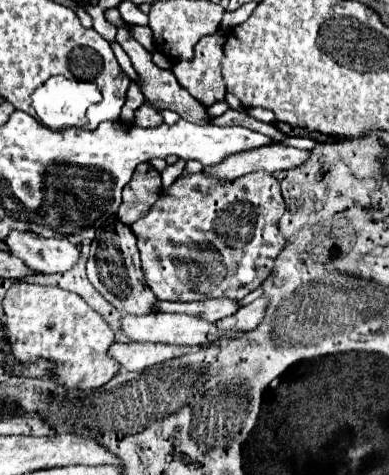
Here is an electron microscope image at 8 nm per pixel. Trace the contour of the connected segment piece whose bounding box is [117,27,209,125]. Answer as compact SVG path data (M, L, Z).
M125 27L117 29L117 43L119 43L119 45L125 49L125 53L131 57L131 63L133 63L133 67L135 67L135 71L137 71L137 77L139 77L141 91L143 91L143 95L145 95L145 99L147 99L149 105L153 105L155 109L171 109L171 111L179 113L185 121L193 121L193 123L201 123L201 125L205 125L205 123L209 121L209 115L207 115L205 107L203 107L199 101L195 101L195 99L187 93L187 89L183 89L183 87L177 83L177 79L173 77L173 73L171 73L169 69L161 69L161 67L157 67L157 65L153 63L151 53L131 37L129 29L125 29Z

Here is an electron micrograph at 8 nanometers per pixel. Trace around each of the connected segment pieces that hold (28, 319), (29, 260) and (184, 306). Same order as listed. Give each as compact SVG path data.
M15 283L9 287L3 299L5 309L5 327L11 339L11 351L17 361L35 361L37 357L45 357L53 363L57 363L55 379L63 383L65 387L79 387L79 389L95 389L105 385L113 375L119 371L119 361L111 359L107 355L107 347L115 343L115 335L109 329L109 325L103 321L99 313L95 313L77 293L65 291L61 287L51 285L35 285L35 283Z
M13 229L5 243L9 253L21 257L25 265L41 273L63 273L71 269L79 257L77 245L61 239L37 237L37 233L17 233Z
M209 299L209 301L191 301L191 303L177 303L177 301L155 301L157 311L163 313L187 313L193 317L205 317L205 321L217 321L227 315L233 315L239 309L237 301L231 299Z

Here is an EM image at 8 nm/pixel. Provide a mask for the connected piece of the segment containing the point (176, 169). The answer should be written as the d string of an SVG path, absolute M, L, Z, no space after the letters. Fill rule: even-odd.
M179 159L179 161L173 163L173 165L169 165L169 167L161 173L161 177L163 177L163 187L169 187L173 181L177 181L177 178L183 172L183 167L185 167L185 161L183 161L183 159Z

